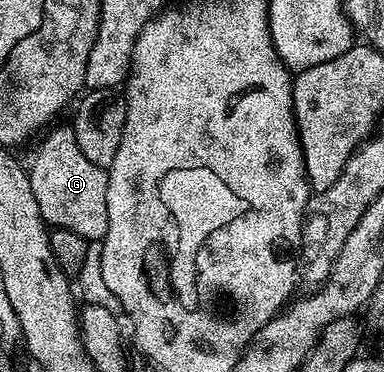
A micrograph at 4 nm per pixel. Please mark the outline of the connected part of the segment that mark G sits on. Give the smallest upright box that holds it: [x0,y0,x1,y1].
[27,123,109,242]

